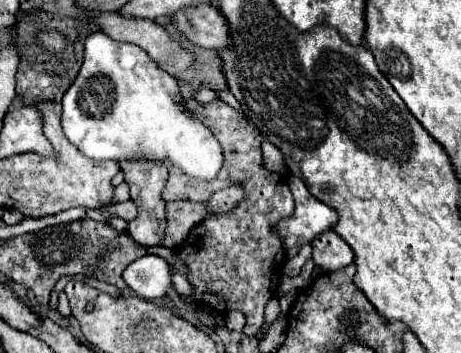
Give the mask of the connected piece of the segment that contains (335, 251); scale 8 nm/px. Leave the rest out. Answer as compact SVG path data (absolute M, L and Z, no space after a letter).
M336 231L318 235L318 239L312 241L312 247L314 247L314 253L312 253L314 263L328 273L348 267L354 261L354 251L340 235L336 235Z

